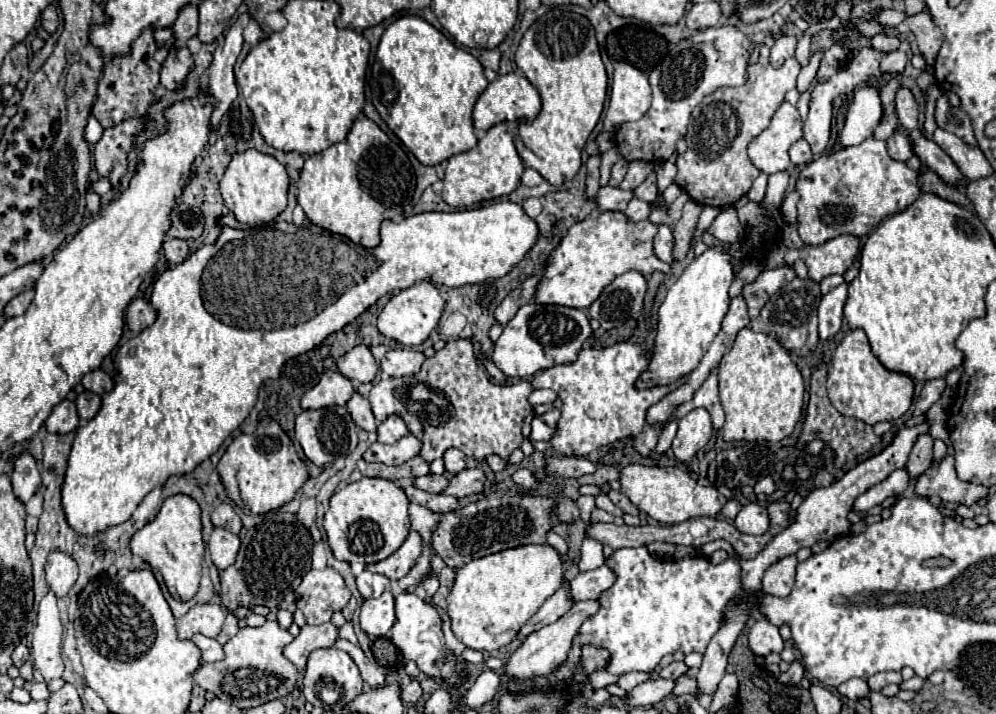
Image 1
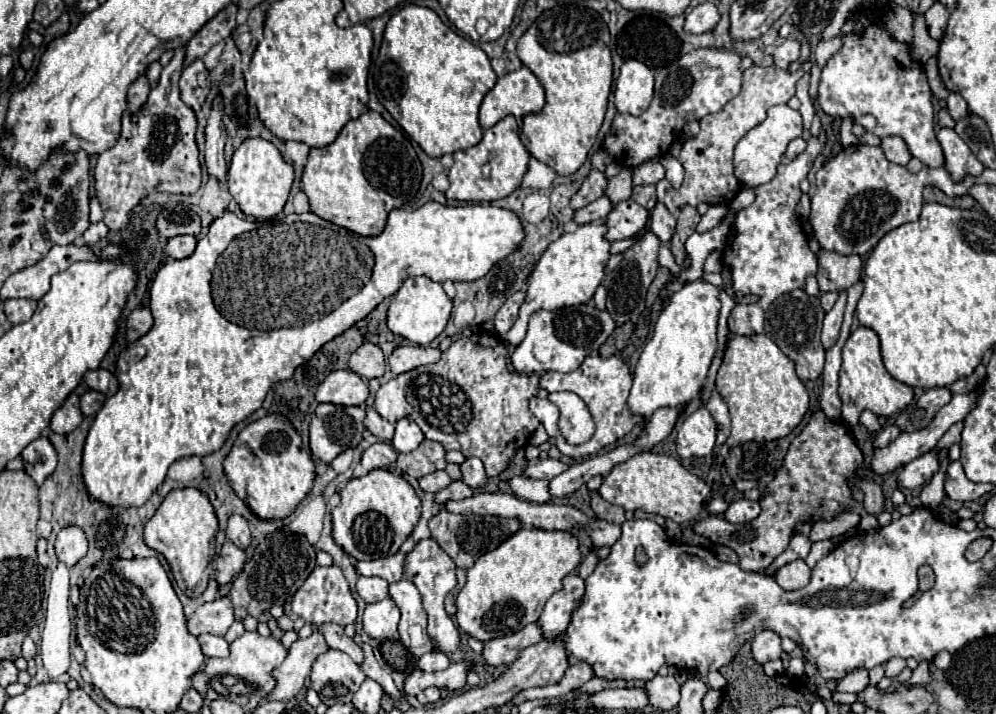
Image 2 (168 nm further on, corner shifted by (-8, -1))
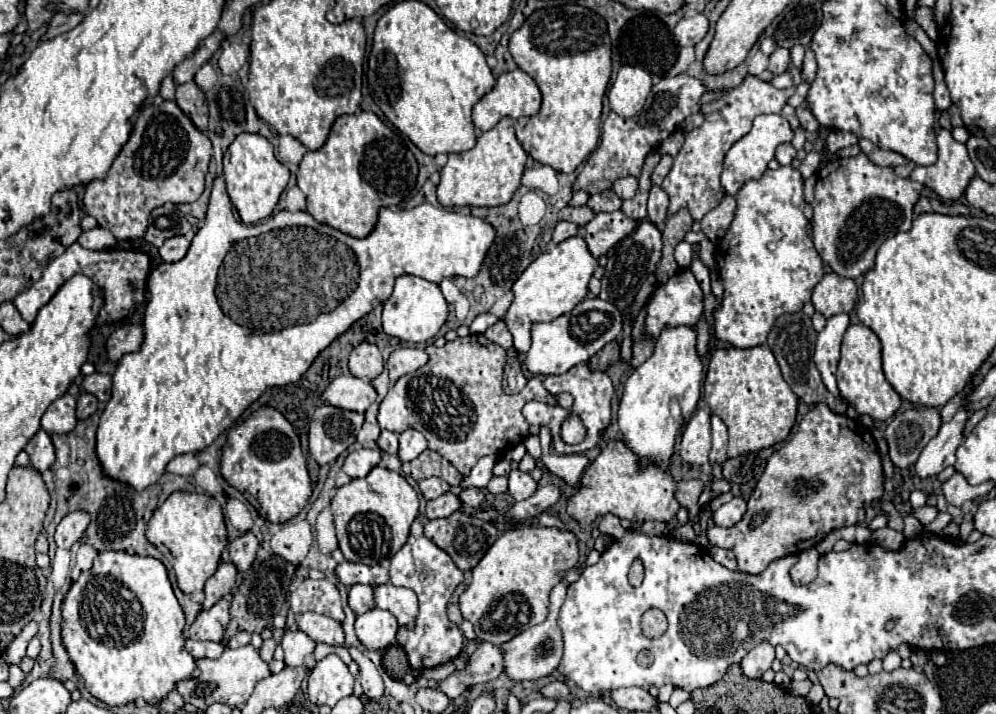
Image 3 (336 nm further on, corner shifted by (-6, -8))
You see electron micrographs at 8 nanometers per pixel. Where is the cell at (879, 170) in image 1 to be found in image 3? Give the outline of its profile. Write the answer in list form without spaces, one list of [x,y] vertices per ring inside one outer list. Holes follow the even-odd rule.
[[[865,154],[851,158],[835,158],[817,172],[815,200],[813,206],[813,244],[821,254],[823,262],[833,268],[839,276],[857,278],[873,268],[879,246],[893,238],[897,232],[905,232],[913,222],[913,206],[923,192],[923,184],[911,178],[899,178],[891,168],[873,164]]]

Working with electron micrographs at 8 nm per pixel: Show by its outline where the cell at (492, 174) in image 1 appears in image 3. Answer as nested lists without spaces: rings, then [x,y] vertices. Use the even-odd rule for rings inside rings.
[[[503,118],[495,128],[483,132],[475,148],[449,154],[447,164],[441,168],[441,182],[437,186],[437,198],[441,206],[501,206],[507,204],[513,192],[519,188],[523,176],[527,154],[515,138],[513,118]]]

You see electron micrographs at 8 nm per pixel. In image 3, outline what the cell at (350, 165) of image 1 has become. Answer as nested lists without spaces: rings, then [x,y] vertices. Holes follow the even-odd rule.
[[[355,112],[335,120],[327,142],[315,152],[307,152],[297,170],[297,186],[307,196],[307,212],[331,228],[353,238],[367,238],[379,218],[379,208],[401,204],[405,194],[411,194],[417,182],[417,160],[403,142],[401,134],[385,126],[373,112]]]

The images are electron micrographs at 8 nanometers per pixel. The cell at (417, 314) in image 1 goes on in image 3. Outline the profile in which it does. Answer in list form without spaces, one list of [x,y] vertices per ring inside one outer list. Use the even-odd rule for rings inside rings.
[[[401,276],[395,282],[391,298],[383,304],[383,330],[399,340],[423,344],[431,340],[447,320],[447,302],[437,284],[417,276]]]

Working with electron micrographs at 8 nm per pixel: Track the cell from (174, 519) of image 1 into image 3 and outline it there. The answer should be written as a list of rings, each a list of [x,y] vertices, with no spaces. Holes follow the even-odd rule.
[[[173,492],[153,512],[147,524],[147,540],[173,564],[177,586],[181,588],[181,592],[203,592],[205,582],[215,574],[221,552],[227,546],[223,510],[213,496],[195,492]]]

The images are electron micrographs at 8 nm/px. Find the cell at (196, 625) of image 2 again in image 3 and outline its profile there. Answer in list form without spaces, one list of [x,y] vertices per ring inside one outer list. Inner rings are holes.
[[[223,598],[209,610],[199,612],[195,622],[189,626],[189,638],[221,642],[227,624],[229,624],[229,600]]]

